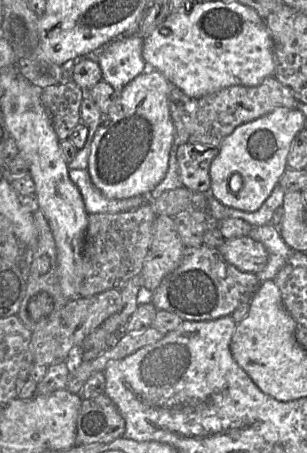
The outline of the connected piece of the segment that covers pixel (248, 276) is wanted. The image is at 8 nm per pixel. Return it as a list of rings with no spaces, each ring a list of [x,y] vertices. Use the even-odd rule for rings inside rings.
[[[204,244],[185,247],[181,264],[162,279],[152,292],[151,303],[157,310],[175,313],[183,321],[215,320],[231,315],[240,304],[249,303],[260,284],[256,274],[238,270],[216,248]]]

